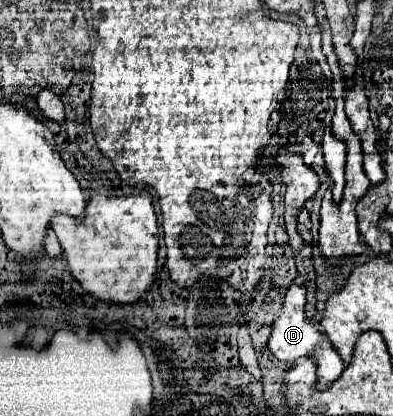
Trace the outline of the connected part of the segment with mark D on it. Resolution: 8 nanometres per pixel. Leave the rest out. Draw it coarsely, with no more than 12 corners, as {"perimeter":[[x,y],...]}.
{"perimeter":[[305,287],[287,289],[269,351],[285,363],[311,357],[317,389],[329,389],[343,361],[305,317]]}

